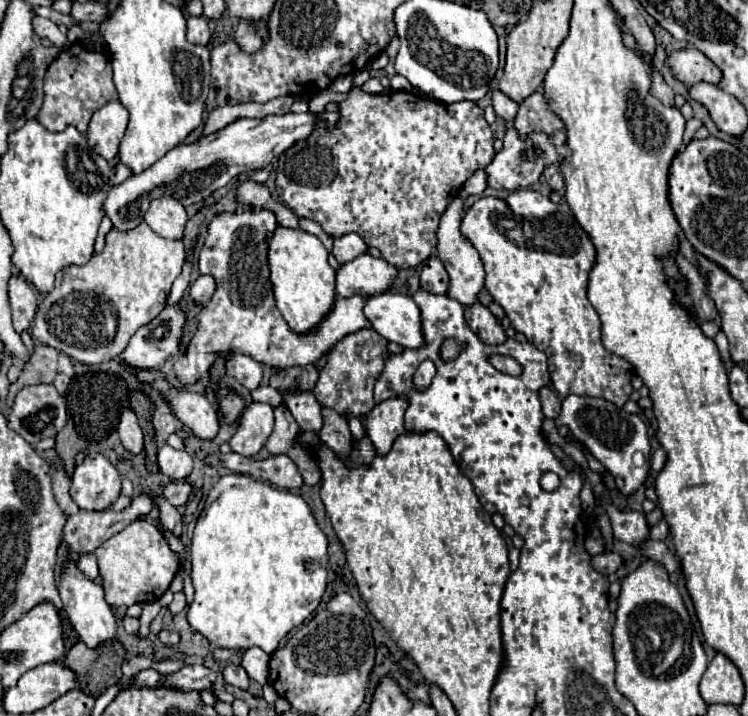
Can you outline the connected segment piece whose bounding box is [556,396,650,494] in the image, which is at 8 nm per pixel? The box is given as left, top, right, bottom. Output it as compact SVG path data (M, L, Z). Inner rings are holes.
M566 396L562 400L562 410L556 420L558 426L568 426L570 434L582 442L590 454L600 460L610 474L616 478L616 486L622 494L632 494L648 474L648 466L634 466L634 452L650 452L648 426L642 422L638 414L628 414L622 408L610 404L610 400L590 398L590 396Z

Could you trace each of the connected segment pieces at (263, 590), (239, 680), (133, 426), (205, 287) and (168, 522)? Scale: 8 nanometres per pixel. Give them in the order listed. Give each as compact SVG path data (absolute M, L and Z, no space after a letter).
M248 474L222 476L222 480L210 488L192 536L190 576L196 594L188 608L190 626L214 648L248 650L258 646L266 654L272 654L280 640L318 608L326 590L326 548L328 540L318 528L312 510L302 496L290 490L274 488L262 480L254 480Z
M228 664L228 666L222 670L222 674L224 674L224 680L226 680L230 686L240 688L240 690L248 690L250 678L248 678L248 674L246 674L246 670L244 670L242 666Z
M132 410L122 412L120 424L118 424L118 436L120 436L120 442L122 442L124 450L130 456L136 456L136 454L140 454L144 450L142 448L142 430L140 430L136 414Z
M200 276L192 286L190 286L190 302L196 306L204 306L210 302L214 294L216 282L212 276Z
M158 498L158 502L160 502L160 522L162 522L162 526L168 532L172 532L176 538L182 538L184 524L182 524L180 512L174 506L170 506L166 500L162 500L162 498Z

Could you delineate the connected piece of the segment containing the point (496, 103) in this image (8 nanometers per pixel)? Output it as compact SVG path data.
M494 90L494 94L492 94L492 106L494 106L496 116L500 116L500 118L506 120L506 122L514 120L516 110L518 110L518 104L516 104L514 100L510 100L510 98L508 98L504 92L500 92L500 90Z

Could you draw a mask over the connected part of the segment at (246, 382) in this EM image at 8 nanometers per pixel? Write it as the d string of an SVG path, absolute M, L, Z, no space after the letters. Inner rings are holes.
M236 354L232 356L228 362L226 362L226 372L236 378L244 388L248 390L254 390L260 386L262 382L262 366L258 362L254 362L252 358L248 356L242 356L242 354Z

